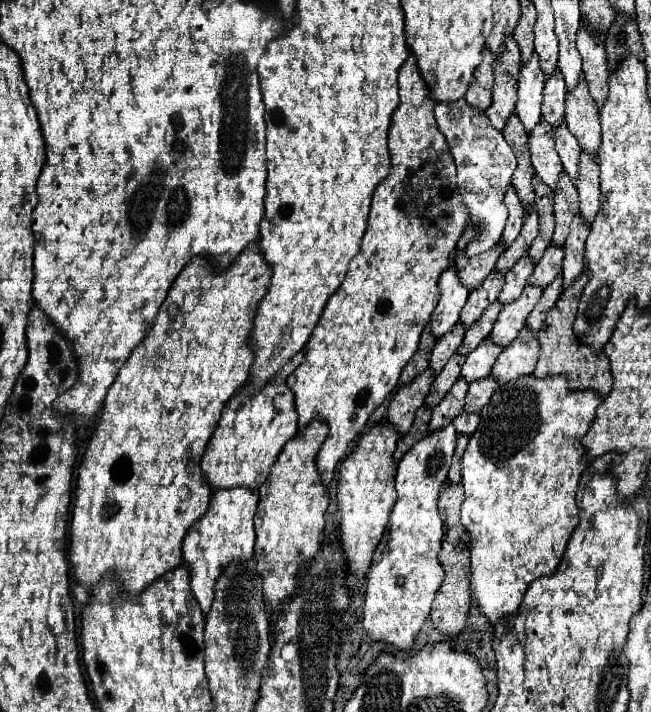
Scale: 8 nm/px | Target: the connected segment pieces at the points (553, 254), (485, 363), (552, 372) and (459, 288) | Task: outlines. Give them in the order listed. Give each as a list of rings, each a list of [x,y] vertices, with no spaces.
[[[549,244],[543,258],[537,262],[531,278],[529,278],[529,284],[535,284],[535,286],[541,286],[541,288],[547,288],[553,278],[561,272],[561,264],[563,264],[563,248],[561,246],[555,246],[555,244]]]
[[[491,338],[483,340],[465,360],[463,364],[463,370],[461,370],[461,376],[467,380],[467,382],[475,382],[475,380],[481,380],[485,376],[489,376],[497,356],[501,354],[501,346],[499,344],[493,344]]]
[[[589,270],[581,272],[581,276],[559,296],[557,304],[547,312],[547,318],[539,330],[539,342],[541,342],[541,356],[535,368],[535,376],[567,376],[569,388],[579,390],[597,390],[601,396],[607,396],[613,384],[609,358],[605,352],[593,352],[593,348],[587,348],[587,344],[579,342],[573,332],[573,322],[577,316],[577,304],[581,298],[581,292],[585,284],[589,282]]]
[[[447,268],[441,274],[439,290],[441,290],[441,300],[433,310],[429,322],[433,328],[433,336],[437,338],[441,338],[445,332],[453,328],[453,324],[459,322],[459,312],[463,310],[469,296],[469,290],[461,284],[455,268]]]

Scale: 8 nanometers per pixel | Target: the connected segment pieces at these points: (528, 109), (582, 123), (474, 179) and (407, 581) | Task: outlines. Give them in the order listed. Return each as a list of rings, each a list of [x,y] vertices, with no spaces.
[[[533,54],[519,70],[517,80],[517,108],[515,114],[521,118],[527,132],[531,132],[541,120],[541,90],[545,84],[545,74],[539,68],[539,56]]]
[[[583,72],[577,88],[565,96],[565,122],[569,126],[569,132],[579,140],[579,146],[591,156],[597,156],[601,144],[599,108],[589,96]]]
[[[465,98],[455,102],[439,102],[435,106],[435,118],[439,130],[447,138],[447,144],[457,164],[457,186],[463,202],[469,208],[469,224],[477,226],[479,238],[467,246],[467,256],[475,256],[489,250],[495,242],[499,242],[503,234],[507,222],[507,208],[503,204],[503,196],[507,186],[511,184],[517,160],[503,134],[491,126],[487,114],[471,108]]]
[[[461,412],[453,418],[453,424],[429,432],[425,438],[415,442],[399,462],[395,480],[397,502],[365,576],[367,592],[363,604],[363,626],[373,640],[407,650],[413,646],[417,632],[429,618],[431,602],[445,576],[437,560],[443,540],[443,520],[439,518],[437,496],[447,480],[451,458],[457,446],[457,432],[473,434],[477,424],[477,412]]]

